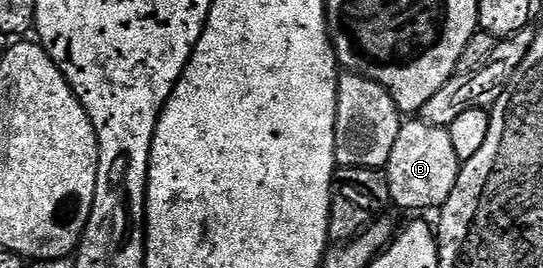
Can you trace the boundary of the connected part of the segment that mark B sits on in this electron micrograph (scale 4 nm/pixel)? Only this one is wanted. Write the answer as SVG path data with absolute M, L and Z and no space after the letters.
M421 118L407 119L384 169L386 181L390 183L390 199L402 208L441 209L456 186L459 167L449 128L425 124Z

